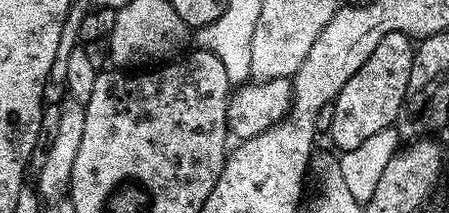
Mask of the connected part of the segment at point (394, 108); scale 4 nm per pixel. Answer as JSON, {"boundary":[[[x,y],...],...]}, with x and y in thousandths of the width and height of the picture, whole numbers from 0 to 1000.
{"boundary":[[[860,160],[860,178],[851,178],[851,197],[833,216],[833,254],[824,254],[824,272],[806,291],[797,347],[788,347],[780,385],[762,404],[762,423],[739,474],[746,549],[735,624],[735,653],[751,676],[757,714],[788,704],[788,685],[806,685],[815,648],[842,629],[842,610],[860,610],[880,587],[904,460],[904,404],[913,385],[920,239],[920,192],[904,160]]]}

